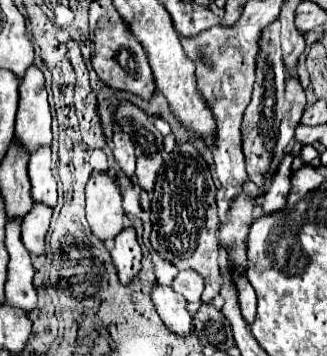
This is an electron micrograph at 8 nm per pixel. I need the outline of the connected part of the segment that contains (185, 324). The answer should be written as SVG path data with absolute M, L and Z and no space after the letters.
M155 285L151 299L155 303L155 309L159 313L159 317L163 319L163 323L181 337L189 337L191 335L191 327L193 327L193 319L187 311L187 301L175 293L171 287L163 287L163 285Z

